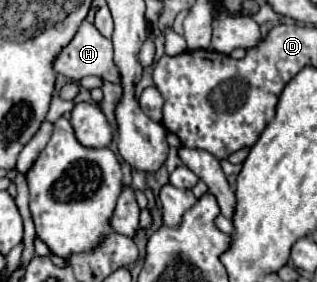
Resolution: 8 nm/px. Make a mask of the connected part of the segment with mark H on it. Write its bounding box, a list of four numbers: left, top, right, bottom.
[54,20,119,83]

